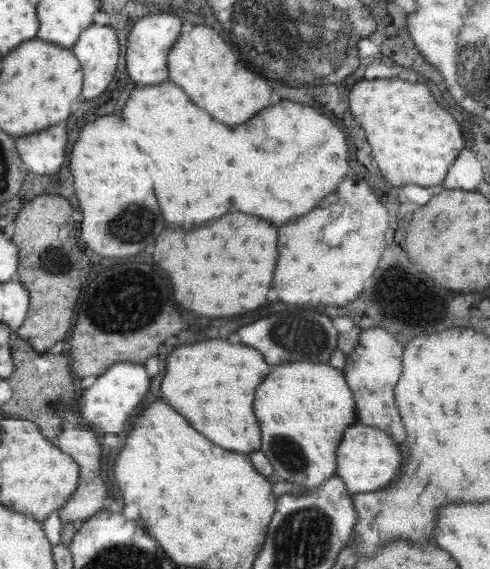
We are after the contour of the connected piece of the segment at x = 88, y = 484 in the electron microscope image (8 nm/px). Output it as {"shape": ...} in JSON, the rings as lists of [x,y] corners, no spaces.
{"shape":[[[65,430],[59,434],[57,448],[61,448],[61,452],[65,452],[77,463],[79,469],[77,486],[75,486],[73,494],[67,498],[67,502],[57,510],[57,513],[62,524],[73,523],[77,525],[93,516],[95,512],[101,511],[103,500],[107,497],[107,488],[103,484],[103,478],[99,476],[101,474],[101,446],[97,442],[97,436],[89,430]]]}

